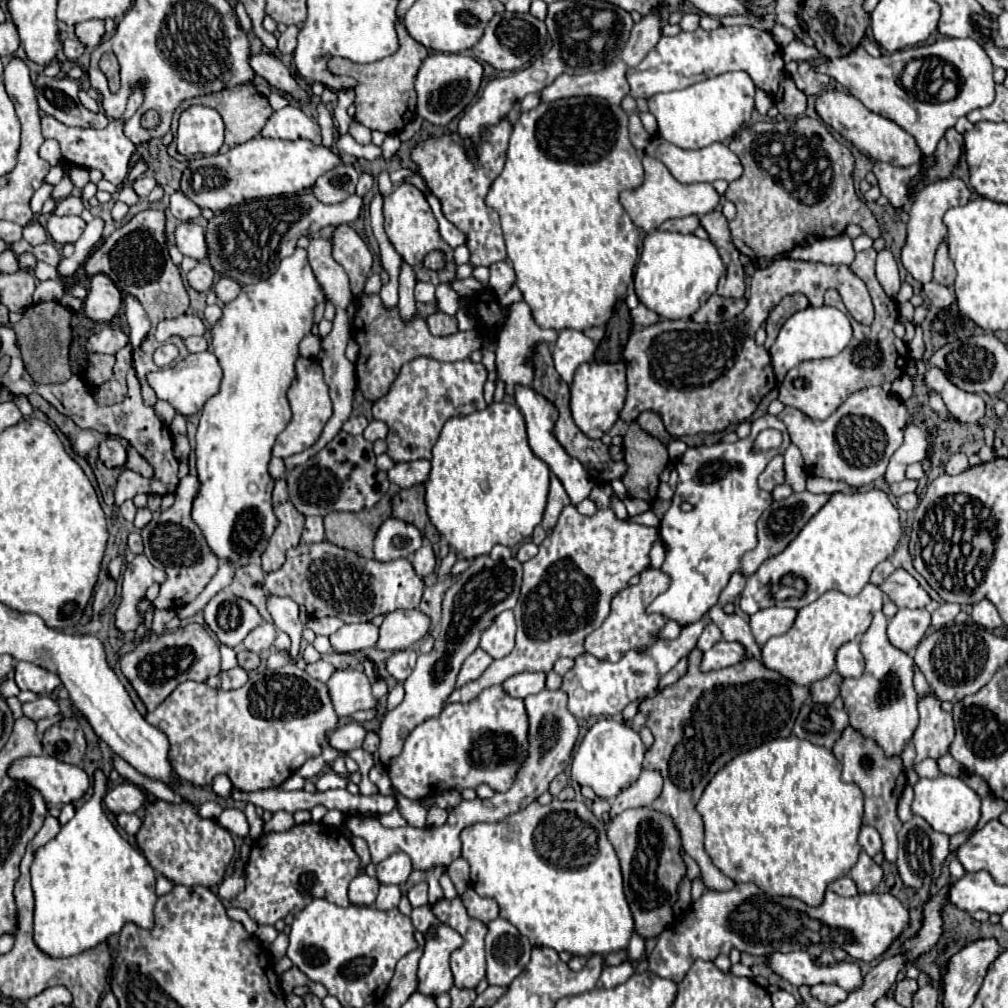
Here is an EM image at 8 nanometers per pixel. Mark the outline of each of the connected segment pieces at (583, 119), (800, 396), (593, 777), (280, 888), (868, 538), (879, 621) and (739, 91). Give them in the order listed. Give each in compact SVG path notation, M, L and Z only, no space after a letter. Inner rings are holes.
M570 97L570 99L558 99L552 103L540 103L532 111L526 111L520 115L520 119L514 123L514 131L510 135L510 145L508 145L508 157L502 173L494 179L486 205L492 207L500 215L502 231L504 231L504 241L508 249L508 259L514 265L516 271L516 285L522 291L524 301L532 309L534 321L544 327L544 329L576 329L576 331L586 331L590 327L602 327L610 321L614 303L624 297L627 292L628 283L633 281L634 263L638 259L638 229L626 215L624 207L618 201L620 191L624 189L636 189L644 181L644 169L640 163L640 157L636 149L632 147L628 139L628 117L620 109L620 105L610 105L608 101L602 101L600 97Z
M866 249L862 253L856 253L856 259L850 265L852 273L856 273L870 291L874 311L876 311L874 323L870 327L866 327L852 319L854 337L840 355L830 357L830 359L802 361L794 369L790 369L784 377L784 381L778 383L778 393L780 393L778 399L784 405L796 407L812 419L826 419L840 407L840 403L850 393L860 391L870 385L882 385L884 381L894 381L896 377L900 377L904 373L904 367L908 361L908 357L906 357L908 349L906 349L904 341L900 341L892 333L892 327L898 321L898 307L896 307L896 301L886 297L884 289L880 287L876 275L874 275L874 263L876 263L876 251Z
M602 717L598 719L578 745L578 751L572 761L572 779L580 785L588 785L602 799L614 799L622 789L632 785L642 773L644 761L644 743L640 735L626 723Z
M302 823L288 831L260 835L250 849L244 869L246 887L230 903L244 909L258 925L274 925L288 913L300 913L314 899L328 899L340 907L348 907L348 885L360 873L362 863L346 835L338 827L324 823Z
M872 487L854 493L832 493L798 537L746 579L740 609L746 615L754 615L772 605L802 609L832 589L844 595L856 595L868 583L872 569L894 553L900 535L898 509L882 489Z
M882 611L874 613L872 625L860 641L866 669L862 677L844 679L840 683L840 697L850 717L850 725L864 737L872 739L878 747L882 747L886 757L900 757L918 727L918 697L914 691L914 659L888 641L886 623L888 617Z
M734 71L704 79L680 91L658 93L648 99L650 113L658 121L658 135L682 149L702 149L734 137L754 109L754 83L748 73Z

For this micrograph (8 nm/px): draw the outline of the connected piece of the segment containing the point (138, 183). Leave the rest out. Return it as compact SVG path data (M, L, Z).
M143 176L134 182L133 189L141 199L146 199L155 186L154 178Z

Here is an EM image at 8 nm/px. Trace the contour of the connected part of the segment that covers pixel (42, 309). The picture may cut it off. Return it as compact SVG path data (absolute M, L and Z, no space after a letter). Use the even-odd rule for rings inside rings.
M44 301L30 305L24 311L24 317L10 325L16 333L18 347L22 351L22 359L26 365L26 371L36 383L64 383L70 379L70 363L68 363L68 347L70 347L70 309L60 305L58 301Z

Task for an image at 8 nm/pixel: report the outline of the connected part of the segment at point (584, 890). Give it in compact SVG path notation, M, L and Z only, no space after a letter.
M552 799L550 805L540 805L540 803L534 801L528 807L520 809L518 813L508 815L500 823L492 823L492 825L488 825L488 823L474 823L474 825L466 827L460 833L460 841L462 841L462 857L470 863L470 869L478 875L476 877L476 885L474 885L476 893L480 897L492 897L492 899L496 899L496 903L500 907L500 917L506 919L506 921L510 921L514 927L518 927L518 931L524 937L528 937L534 947L550 947L550 949L556 949L556 951L568 951L572 955L594 955L594 953L608 955L608 953L614 953L618 949L628 947L628 941L630 941L634 925L632 925L632 913L628 913L628 903L626 903L624 889L622 889L620 863L618 863L614 847L608 841L606 827L592 813L590 803L586 803L586 801L560 801L560 799Z

